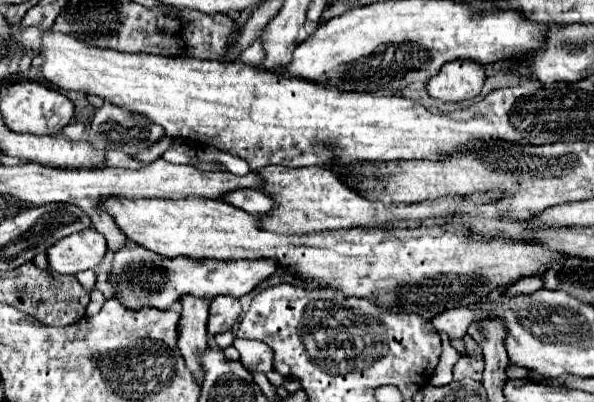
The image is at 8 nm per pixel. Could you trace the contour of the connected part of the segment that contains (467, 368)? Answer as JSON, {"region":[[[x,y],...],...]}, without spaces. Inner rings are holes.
{"region":[[[460,357],[458,362],[454,364],[453,378],[474,378],[474,380],[482,380],[482,372],[484,372],[483,359],[476,360],[471,357]]]}

